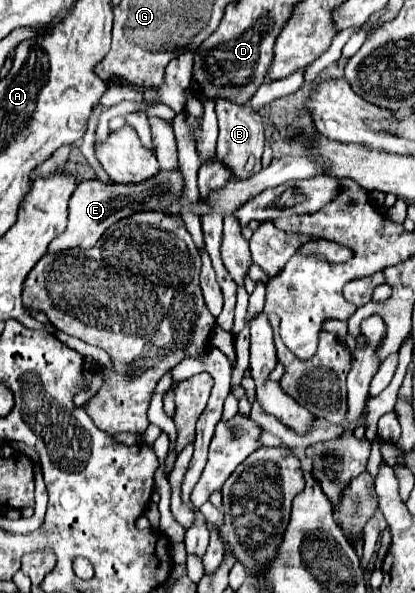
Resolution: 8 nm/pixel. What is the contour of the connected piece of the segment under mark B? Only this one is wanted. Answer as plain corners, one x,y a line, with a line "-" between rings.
228,98
215,101
215,112
218,119
219,135
216,143
216,156
228,164
232,176
250,178
260,172
260,158
264,150
264,124
258,114
250,110
250,106
240,106
236,102
228,102

